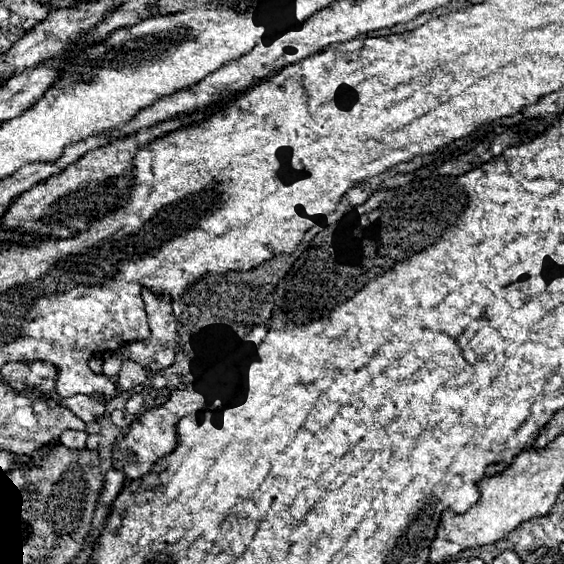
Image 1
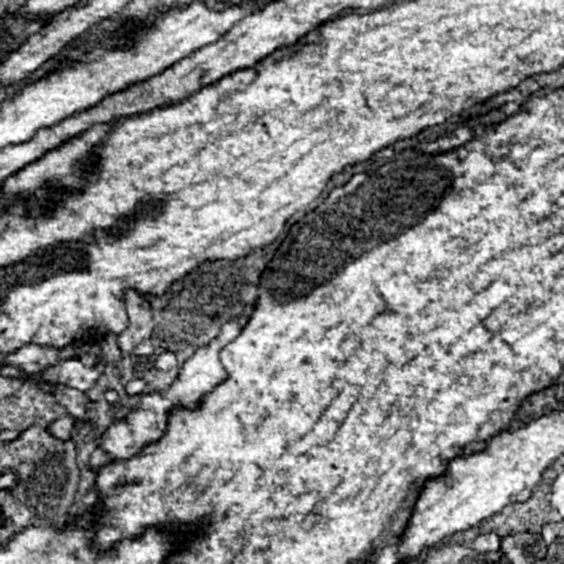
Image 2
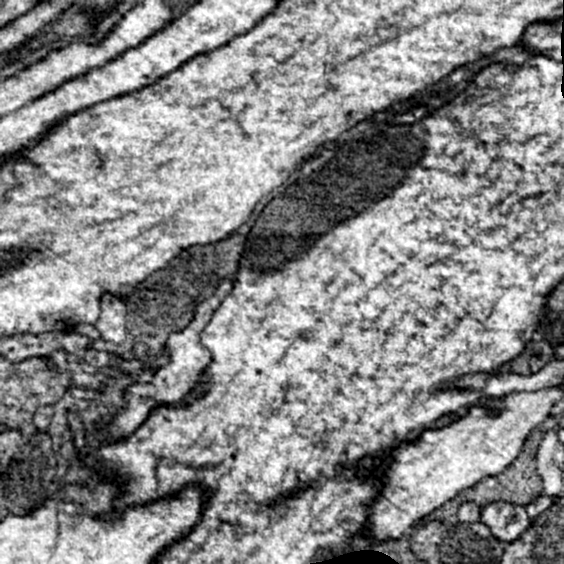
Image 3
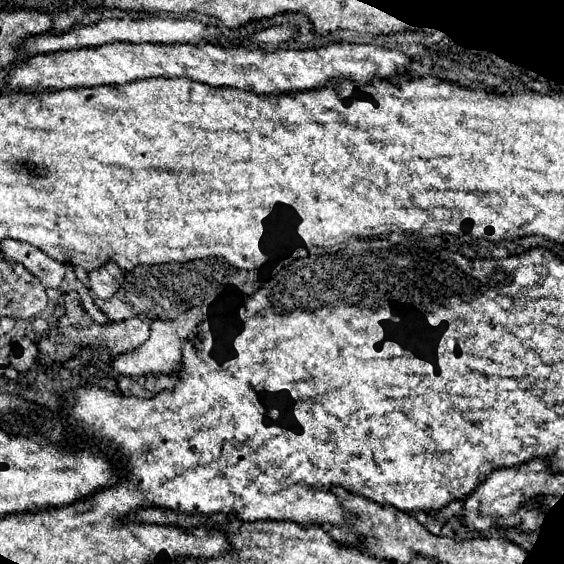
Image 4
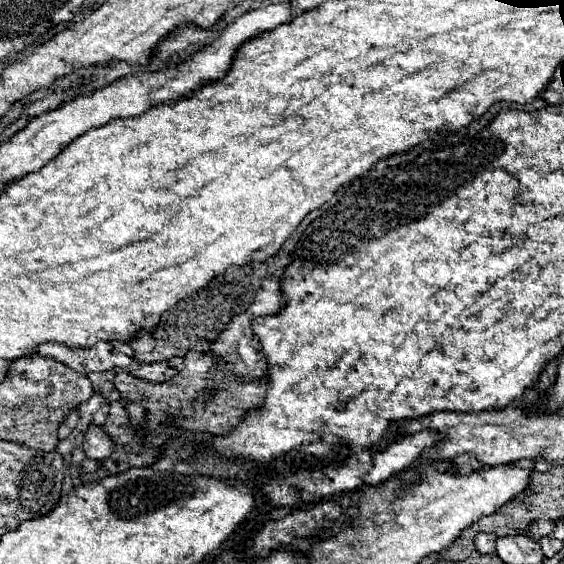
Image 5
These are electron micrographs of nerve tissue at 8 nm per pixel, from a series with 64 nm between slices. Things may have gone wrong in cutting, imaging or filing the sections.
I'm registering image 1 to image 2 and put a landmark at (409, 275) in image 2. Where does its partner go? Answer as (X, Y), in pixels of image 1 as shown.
(430, 292)

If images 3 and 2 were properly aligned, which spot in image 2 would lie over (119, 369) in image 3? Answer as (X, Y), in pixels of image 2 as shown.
(143, 382)

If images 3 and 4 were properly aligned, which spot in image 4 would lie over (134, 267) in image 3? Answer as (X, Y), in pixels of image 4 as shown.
(152, 242)

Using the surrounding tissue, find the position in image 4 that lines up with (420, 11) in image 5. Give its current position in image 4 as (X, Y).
(505, 122)

